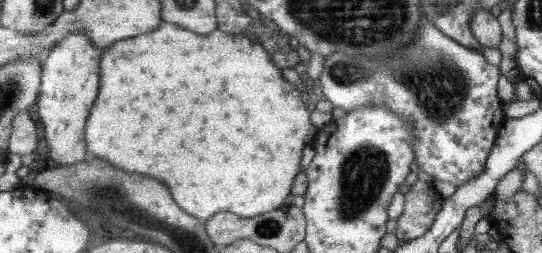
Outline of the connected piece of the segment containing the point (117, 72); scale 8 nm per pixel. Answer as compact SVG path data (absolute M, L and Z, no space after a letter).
M164 21L148 33L124 38L107 46L102 52L99 68L100 93L86 121L86 145L90 153L108 161L116 169L156 177L160 183L168 187L170 195L180 205L180 209L203 221L218 211L232 211L241 218L256 217L274 211L289 202L292 183L300 171L302 151L307 144L312 144L318 128L310 120L310 113L306 110L307 107L302 101L299 89L284 79L262 44L253 43L244 34L230 35L218 29L208 35L198 35L198 33L192 33L192 30Z

